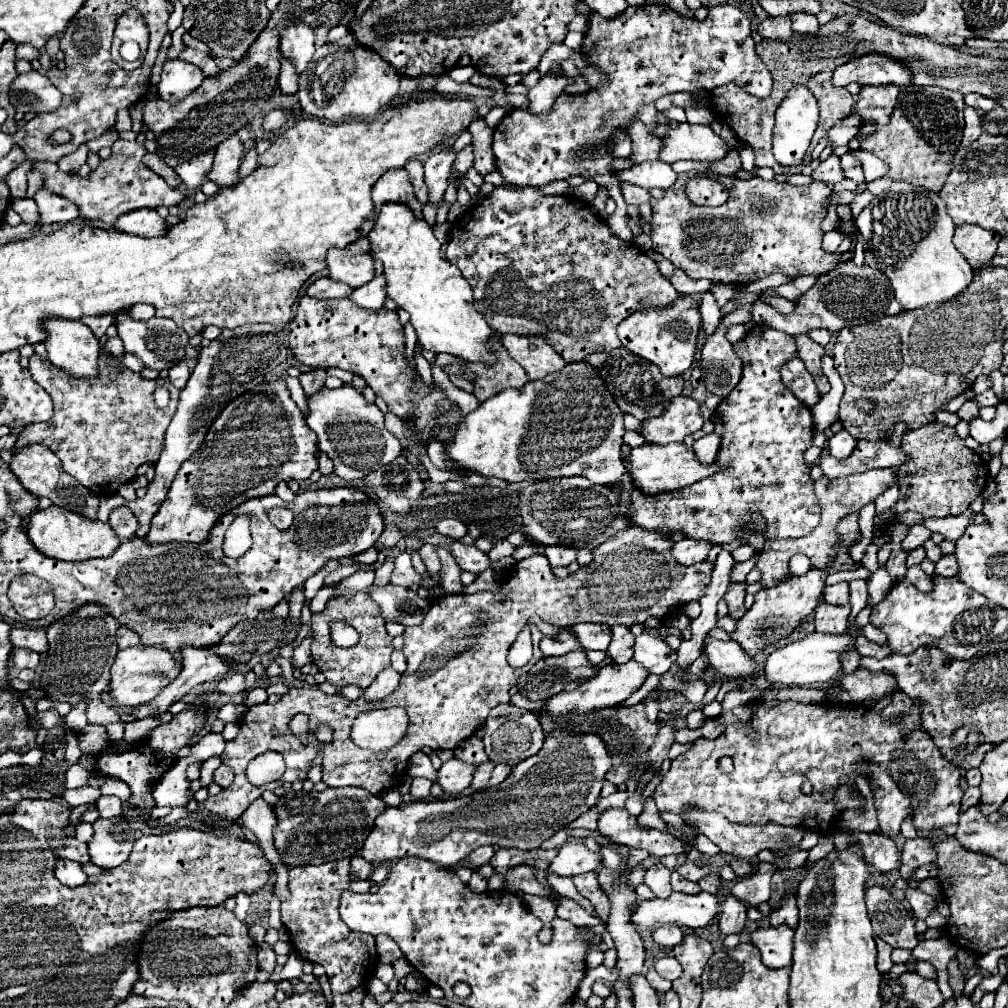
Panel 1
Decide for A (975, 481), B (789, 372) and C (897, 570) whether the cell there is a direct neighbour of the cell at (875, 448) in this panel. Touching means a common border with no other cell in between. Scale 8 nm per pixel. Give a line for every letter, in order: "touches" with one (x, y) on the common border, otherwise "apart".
A: touches (907, 454)
B: apart
C: apart

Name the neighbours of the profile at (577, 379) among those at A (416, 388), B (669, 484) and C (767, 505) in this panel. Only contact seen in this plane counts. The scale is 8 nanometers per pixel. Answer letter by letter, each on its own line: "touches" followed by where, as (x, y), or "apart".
A: touches (453, 433)
B: touches (623, 464)
C: touches (617, 481)

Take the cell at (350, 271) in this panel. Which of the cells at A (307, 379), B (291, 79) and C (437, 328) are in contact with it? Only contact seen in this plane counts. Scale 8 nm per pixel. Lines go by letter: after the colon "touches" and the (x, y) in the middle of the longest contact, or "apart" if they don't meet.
A: apart
B: apart
C: touches (370, 248)

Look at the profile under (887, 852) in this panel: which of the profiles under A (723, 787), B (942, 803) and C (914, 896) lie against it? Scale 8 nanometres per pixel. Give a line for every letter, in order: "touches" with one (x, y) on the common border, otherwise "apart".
A: touches (887, 835)
B: apart
C: apart

